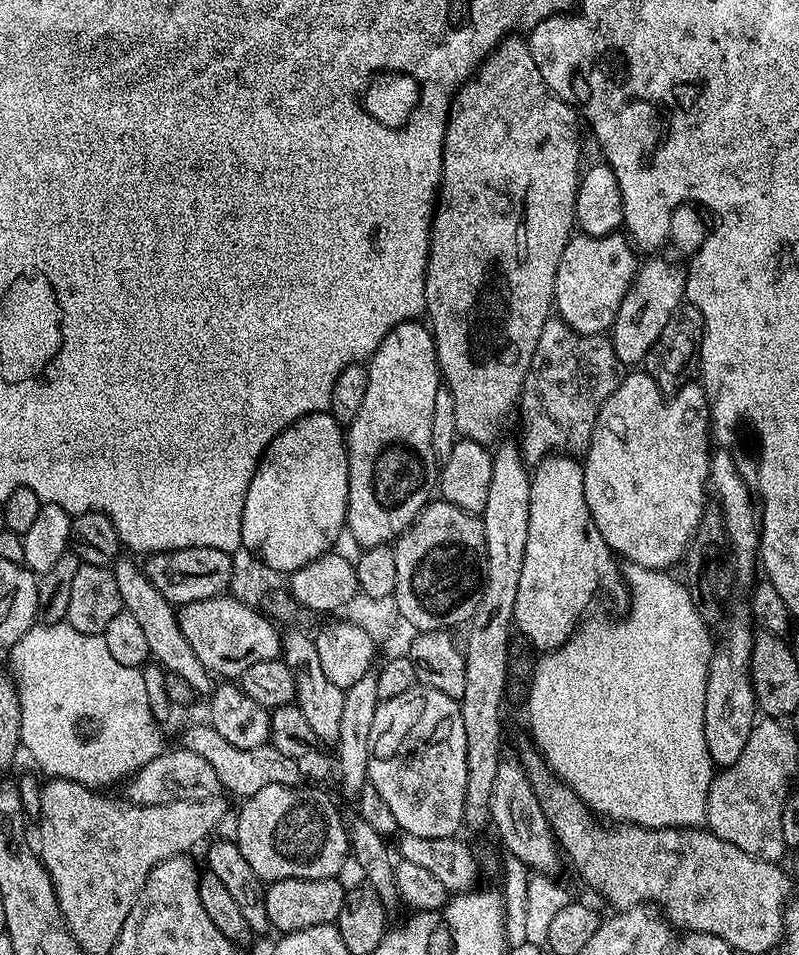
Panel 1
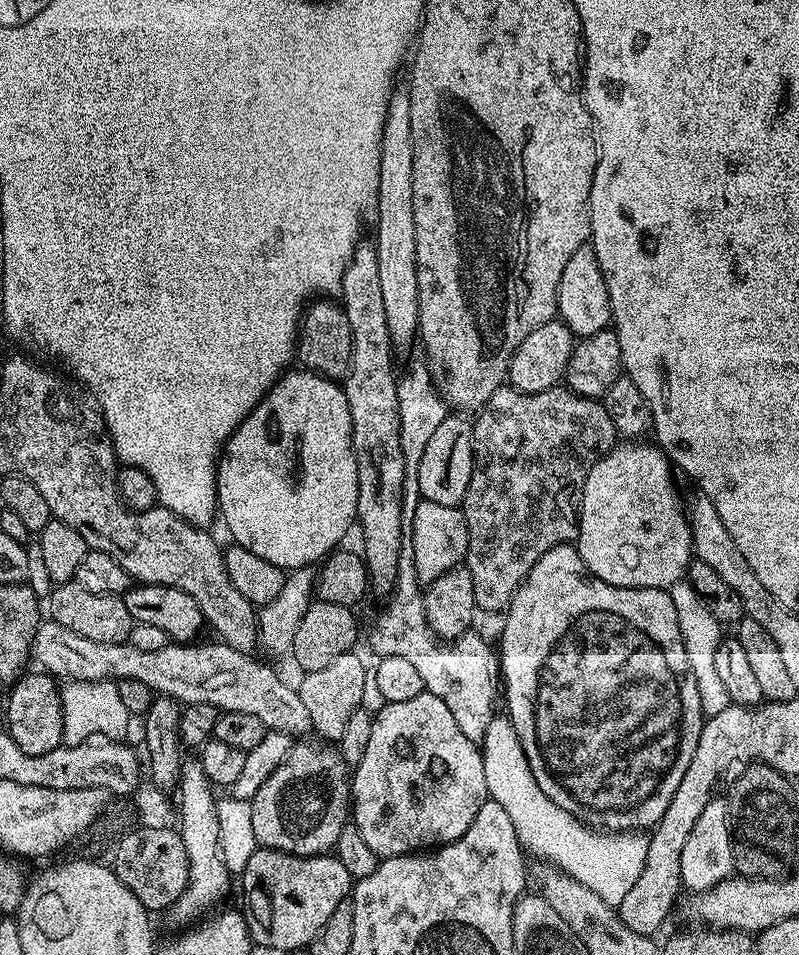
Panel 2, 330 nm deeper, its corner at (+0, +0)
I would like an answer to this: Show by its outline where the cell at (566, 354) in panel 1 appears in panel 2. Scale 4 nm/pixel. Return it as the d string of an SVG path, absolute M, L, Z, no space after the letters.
M502 386L490 394L487 405L472 420L472 477L462 505L468 527L466 567L470 578L474 578L474 602L481 613L503 613L534 562L546 550L577 539L577 501L586 474L617 443L616 427L603 403L590 396L579 396L567 386L541 392L519 392L514 387Z

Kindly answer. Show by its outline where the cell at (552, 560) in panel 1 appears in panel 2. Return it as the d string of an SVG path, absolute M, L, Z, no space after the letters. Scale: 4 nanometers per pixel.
M571 543L559 544L550 550L546 550L546 554L542 554L542 558L538 558L538 562L534 562L534 566L530 570L528 577L522 582L522 586L508 604L504 618L504 633L500 636L500 648L498 644L498 659L502 673L502 692L503 695L504 692L508 695L506 715L512 721L514 730L522 742L524 757L534 774L534 782L538 782L542 794L546 794L546 798L550 798L556 804L560 804L562 810L566 810L571 816L576 817L581 824L590 828L607 830L609 832L636 832L637 830L651 830L655 828L657 822L662 818L662 814L666 814L666 806L670 806L670 802L674 798L674 794L686 774L686 766L690 766L690 758L694 758L694 750L698 748L698 738L702 734L702 726L706 719L704 712L700 708L698 682L694 682L694 674L690 670L690 658L686 658L686 646L682 642L682 634L678 630L678 614L674 610L671 591L663 588L623 588L622 586L610 586L610 582L602 582L602 578L593 576L589 572L586 562L582 562L579 547L573 546Z

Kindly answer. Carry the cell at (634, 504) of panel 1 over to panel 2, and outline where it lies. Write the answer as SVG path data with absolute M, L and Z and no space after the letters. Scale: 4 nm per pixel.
M620 442L609 450L606 455L597 460L596 465L586 474L584 489L580 491L578 501L578 547L582 562L586 562L589 572L593 576L602 578L602 582L610 582L610 586L622 586L623 588L663 588L671 589L672 585L681 583L685 579L688 565L694 559L692 551L692 528L688 525L688 513L685 501L680 501L676 493L676 484L672 481L673 465L665 456L662 449L655 443L649 442Z

